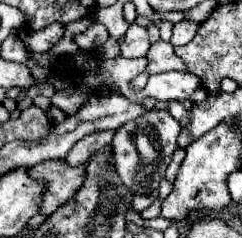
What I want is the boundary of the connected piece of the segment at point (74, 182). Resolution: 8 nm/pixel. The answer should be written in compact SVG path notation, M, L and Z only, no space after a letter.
M47 160L29 168L29 174L35 180L47 182L39 212L49 216L53 210L75 198L81 182L85 182L85 164L69 166L65 160Z

